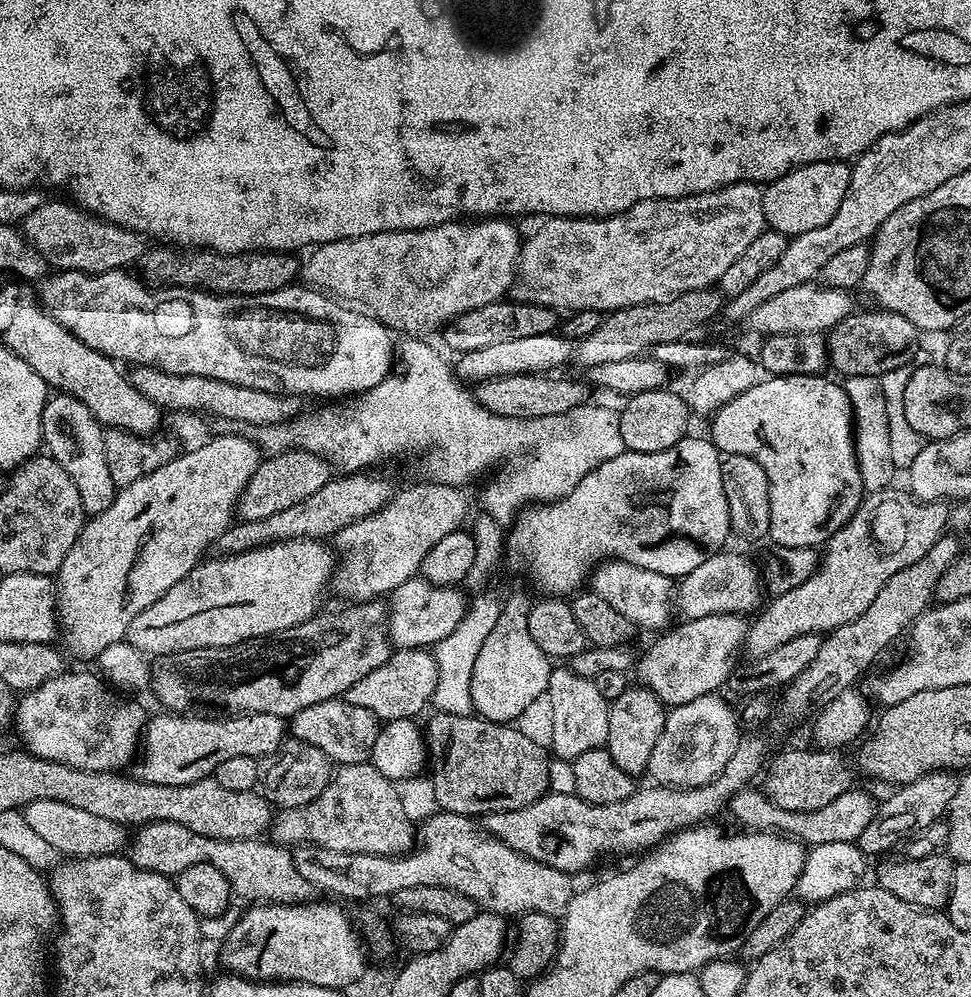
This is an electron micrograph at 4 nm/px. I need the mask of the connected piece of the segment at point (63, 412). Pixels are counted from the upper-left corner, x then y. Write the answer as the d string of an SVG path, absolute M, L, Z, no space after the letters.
M63 394L49 395L42 410L42 444L47 455L53 456L62 470L74 478L78 498L82 498L82 506L89 517L102 514L102 510L110 510L118 491L114 478L110 478L110 466L106 466L105 431L104 425L97 422L94 414L90 414L78 398Z

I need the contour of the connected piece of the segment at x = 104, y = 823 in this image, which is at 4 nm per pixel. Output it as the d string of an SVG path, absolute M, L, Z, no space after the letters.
M53 800L30 802L24 805L22 811L31 829L61 857L110 856L121 851L120 843L124 840L126 828L118 822L110 822L110 818L97 818L86 810L77 810L74 806L66 806L66 802Z

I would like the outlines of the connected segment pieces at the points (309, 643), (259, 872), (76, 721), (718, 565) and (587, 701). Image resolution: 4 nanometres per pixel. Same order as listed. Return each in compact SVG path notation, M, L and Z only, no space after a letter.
M383 599L361 600L349 603L348 608L337 612L321 611L306 622L290 630L259 636L234 646L199 648L161 656L151 665L150 688L160 699L160 708L181 714L222 717L241 712L261 712L291 718L298 710L314 706L314 702L326 702L343 697L370 670L378 670L394 651L388 636L388 605Z
M154 822L145 824L135 829L136 837L132 840L132 852L130 859L139 868L145 868L151 872L157 872L169 878L175 878L186 866L198 866L209 864L218 870L226 878L226 882L232 887L233 893L244 900L252 900L253 905L258 904L302 904L313 899L314 889L298 870L292 861L292 852L283 844L273 844L264 838L254 840L219 840L218 838L206 838L202 834L194 834L194 830L186 830L186 826L178 826L178 822Z
M65 670L59 676L42 682L34 690L23 693L16 702L14 732L20 735L25 749L38 758L62 762L78 770L114 772L124 770L133 763L146 727L146 715L140 704L127 700L115 687L109 686L95 671L71 672Z
M728 551L715 552L702 566L679 577L674 588L674 608L684 620L706 618L710 614L752 614L761 607L762 576L757 565L755 568L746 557Z
M556 666L549 675L547 693L554 714L554 732L550 748L559 759L571 762L578 758L578 754L586 754L586 750L607 745L610 730L608 717L610 702L602 698L595 680L574 674L571 667Z

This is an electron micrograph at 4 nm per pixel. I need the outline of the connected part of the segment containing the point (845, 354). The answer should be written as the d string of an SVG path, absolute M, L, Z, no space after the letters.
M881 308L872 311L876 312L855 311L827 333L829 365L832 370L842 373L843 377L881 378L886 373L909 363L917 349L918 330L909 319L897 312Z

